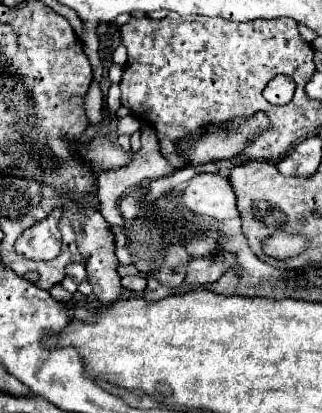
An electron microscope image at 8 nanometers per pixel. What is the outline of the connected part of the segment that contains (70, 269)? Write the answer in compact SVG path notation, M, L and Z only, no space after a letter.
M73 262L73 264L65 266L65 272L67 272L67 276L69 276L71 280L75 280L75 282L87 280L87 270L85 270L85 266L79 264L79 262Z

